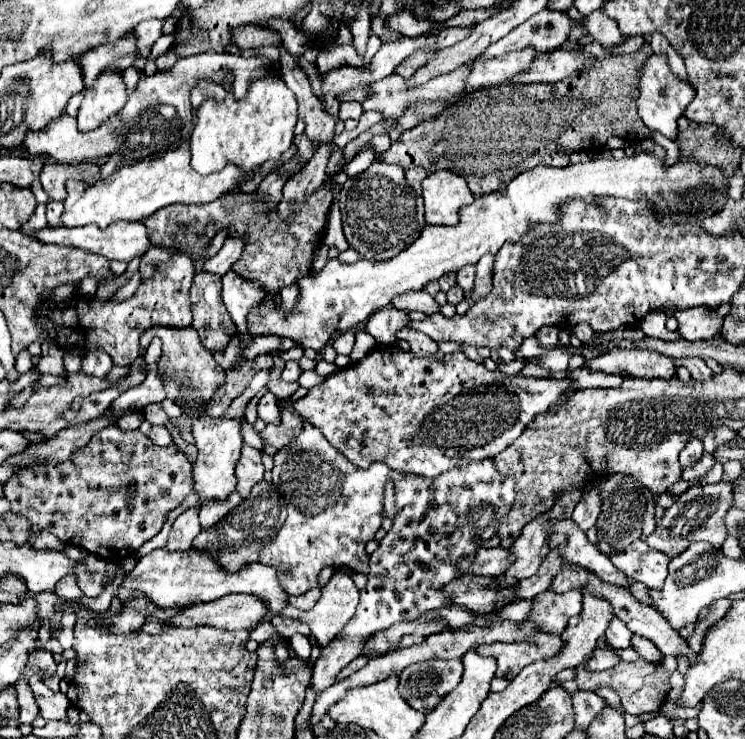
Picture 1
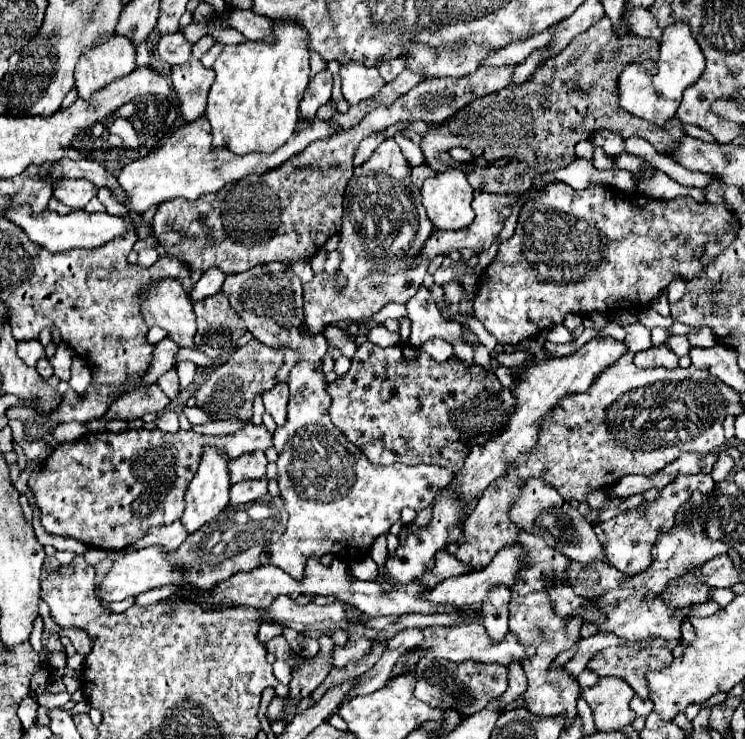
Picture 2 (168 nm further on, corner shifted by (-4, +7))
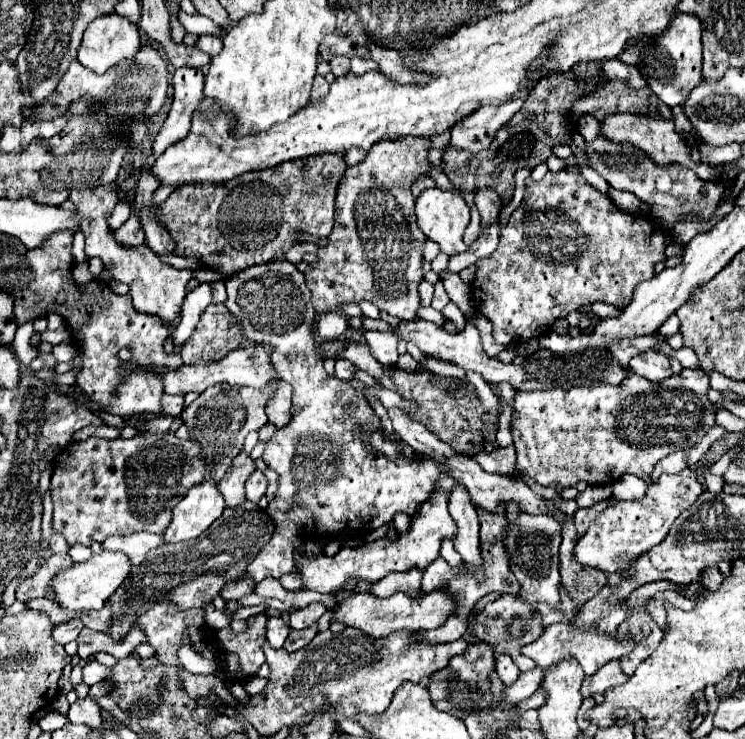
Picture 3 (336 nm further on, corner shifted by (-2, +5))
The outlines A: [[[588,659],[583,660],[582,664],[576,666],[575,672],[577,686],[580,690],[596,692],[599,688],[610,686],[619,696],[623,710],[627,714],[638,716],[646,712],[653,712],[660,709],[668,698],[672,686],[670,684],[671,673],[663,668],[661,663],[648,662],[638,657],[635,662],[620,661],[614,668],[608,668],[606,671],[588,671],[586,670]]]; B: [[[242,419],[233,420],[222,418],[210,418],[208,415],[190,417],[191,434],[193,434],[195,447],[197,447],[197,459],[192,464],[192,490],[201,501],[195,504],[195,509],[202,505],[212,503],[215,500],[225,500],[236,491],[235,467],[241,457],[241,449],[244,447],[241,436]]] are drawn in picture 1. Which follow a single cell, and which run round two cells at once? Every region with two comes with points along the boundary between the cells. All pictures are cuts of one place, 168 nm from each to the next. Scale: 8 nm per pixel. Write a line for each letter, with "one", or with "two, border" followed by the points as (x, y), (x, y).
A: one
B: one

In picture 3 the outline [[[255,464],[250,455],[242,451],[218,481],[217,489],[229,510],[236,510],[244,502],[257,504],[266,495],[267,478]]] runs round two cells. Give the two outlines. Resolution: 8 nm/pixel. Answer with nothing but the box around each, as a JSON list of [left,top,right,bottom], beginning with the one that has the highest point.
[[217,451,255,510],[245,468,267,503]]

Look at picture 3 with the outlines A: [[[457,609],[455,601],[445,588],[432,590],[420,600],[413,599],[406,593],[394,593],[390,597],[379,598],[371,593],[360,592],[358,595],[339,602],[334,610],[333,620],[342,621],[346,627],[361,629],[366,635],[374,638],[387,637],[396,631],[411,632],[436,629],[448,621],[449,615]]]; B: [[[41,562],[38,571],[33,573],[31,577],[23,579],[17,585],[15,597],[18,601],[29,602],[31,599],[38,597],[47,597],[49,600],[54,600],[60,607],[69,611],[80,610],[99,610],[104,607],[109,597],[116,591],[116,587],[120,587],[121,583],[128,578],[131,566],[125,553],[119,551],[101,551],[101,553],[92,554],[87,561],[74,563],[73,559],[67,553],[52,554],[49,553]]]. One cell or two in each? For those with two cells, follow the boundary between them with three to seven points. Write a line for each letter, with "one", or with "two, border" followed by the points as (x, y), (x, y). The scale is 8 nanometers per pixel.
A: one
B: two, border (72, 561), (68, 567), (62, 567), (49, 580), (49, 589), (54, 599)

